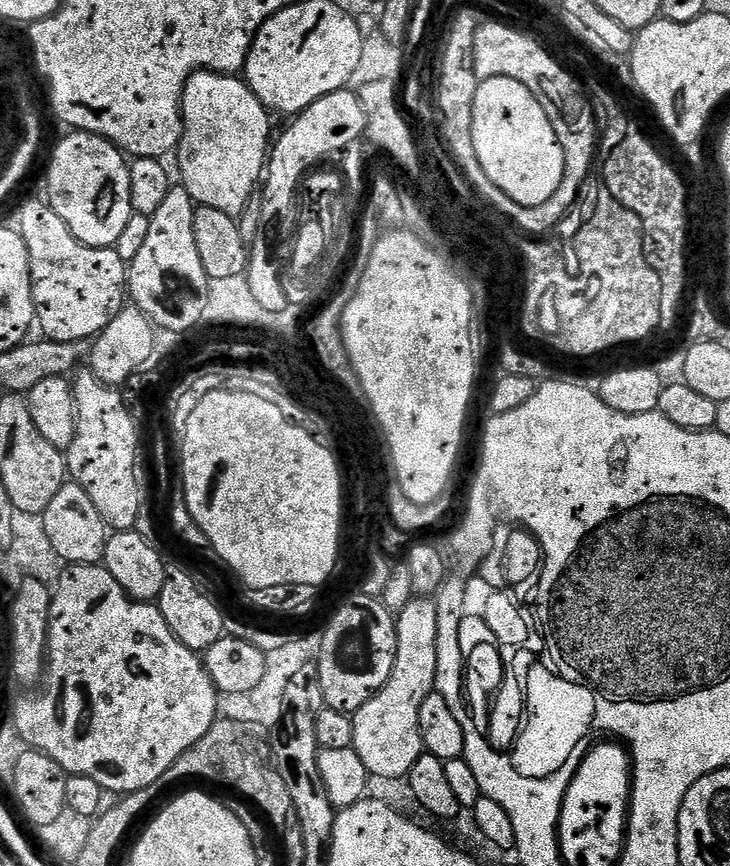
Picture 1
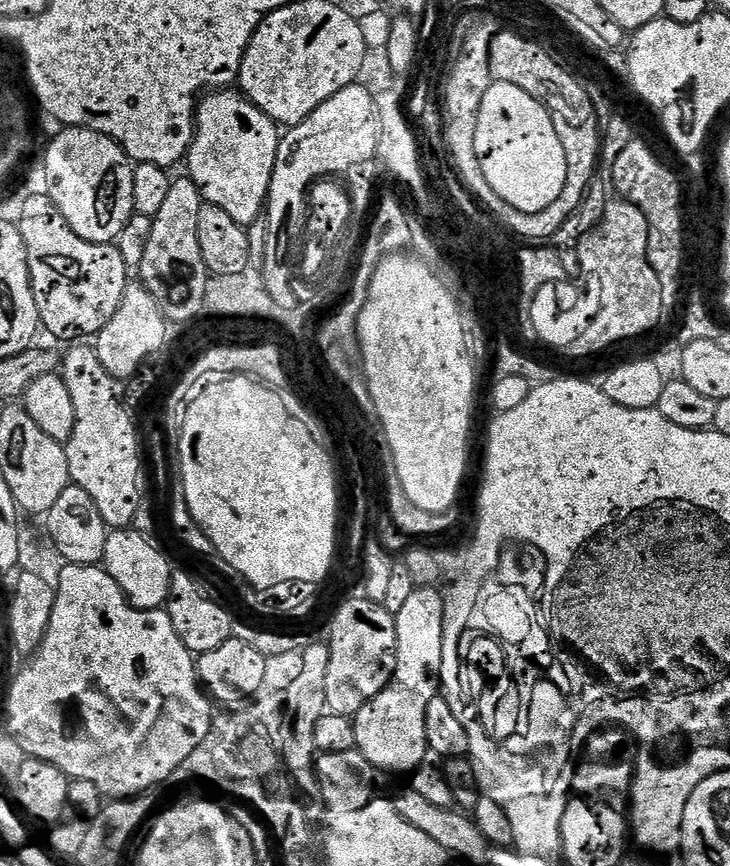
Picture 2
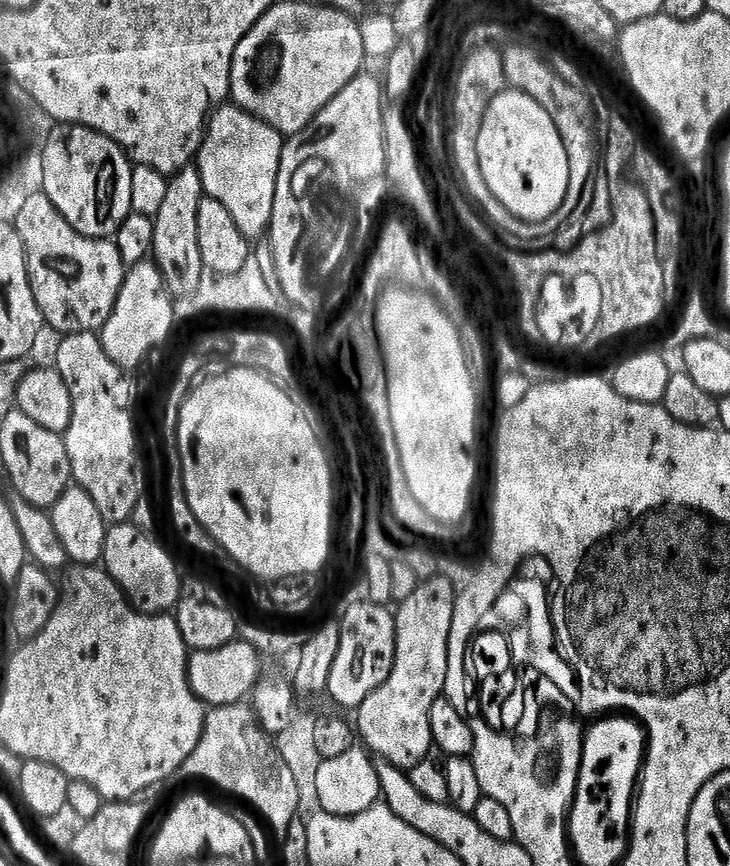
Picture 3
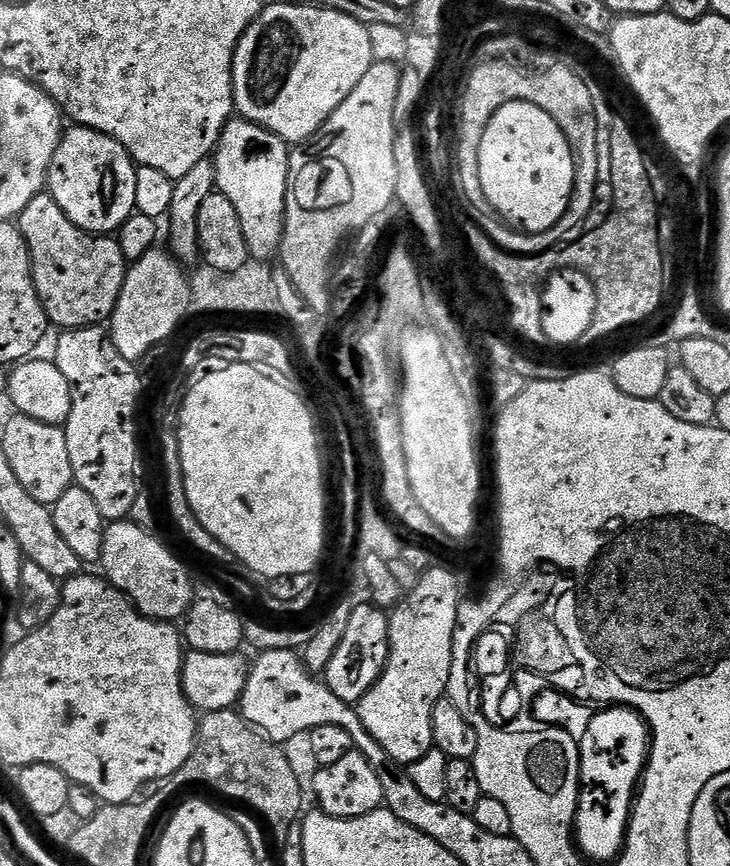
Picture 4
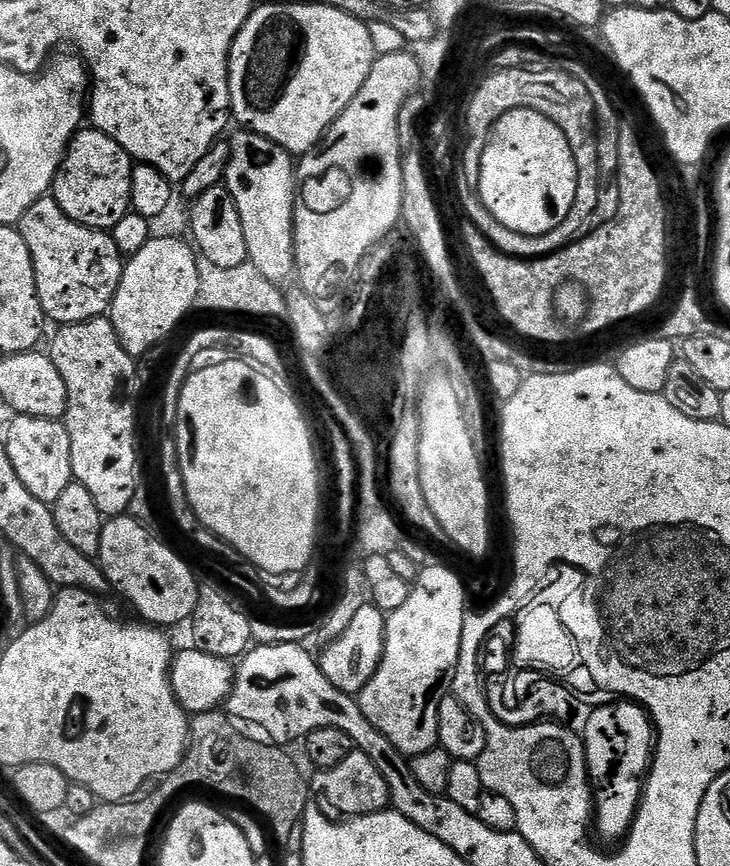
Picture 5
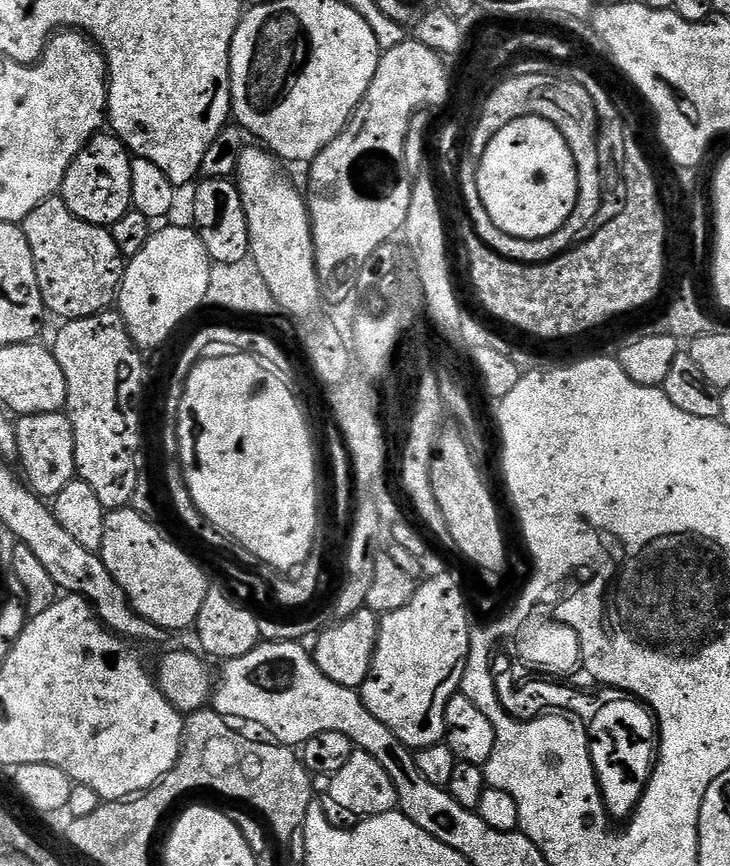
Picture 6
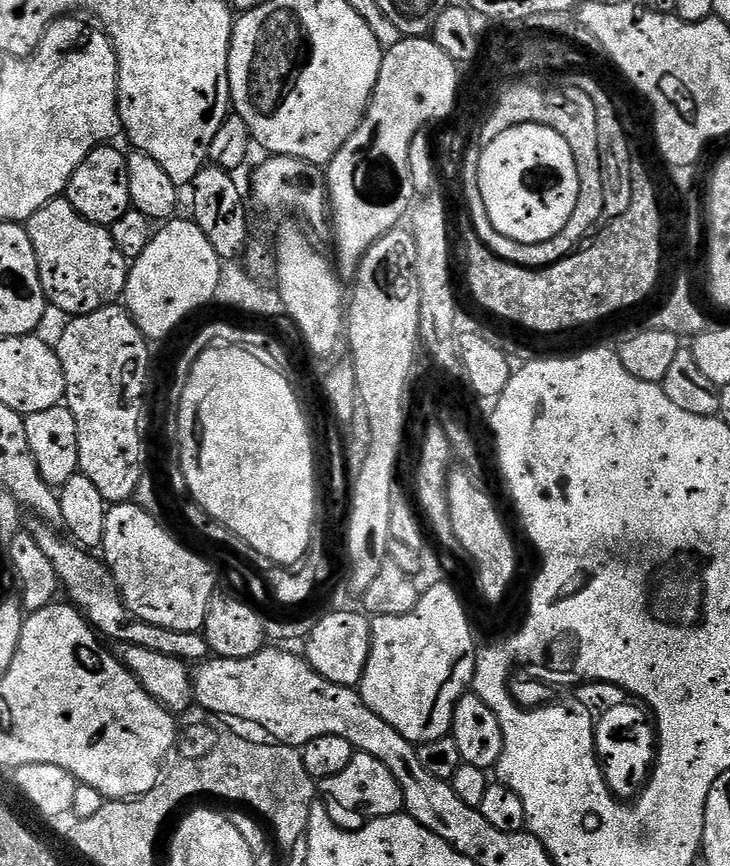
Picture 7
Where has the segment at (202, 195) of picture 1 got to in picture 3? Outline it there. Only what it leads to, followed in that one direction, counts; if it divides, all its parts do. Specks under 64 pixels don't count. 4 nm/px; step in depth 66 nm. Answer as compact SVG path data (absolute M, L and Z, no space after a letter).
M228 102L212 113L208 121L208 131L200 147L200 154L194 161L194 166L200 171L204 195L214 198L214 202L222 202L222 206L230 210L234 222L238 222L238 230L242 230L242 234L250 242L265 239L272 222L284 141L285 137L281 136L278 130L274 130L266 122Z

